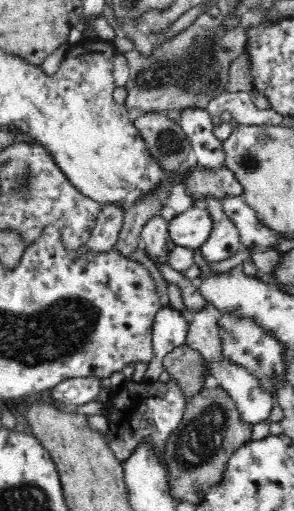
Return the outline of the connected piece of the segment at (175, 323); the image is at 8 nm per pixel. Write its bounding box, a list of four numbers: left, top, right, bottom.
[144,305,188,381]

